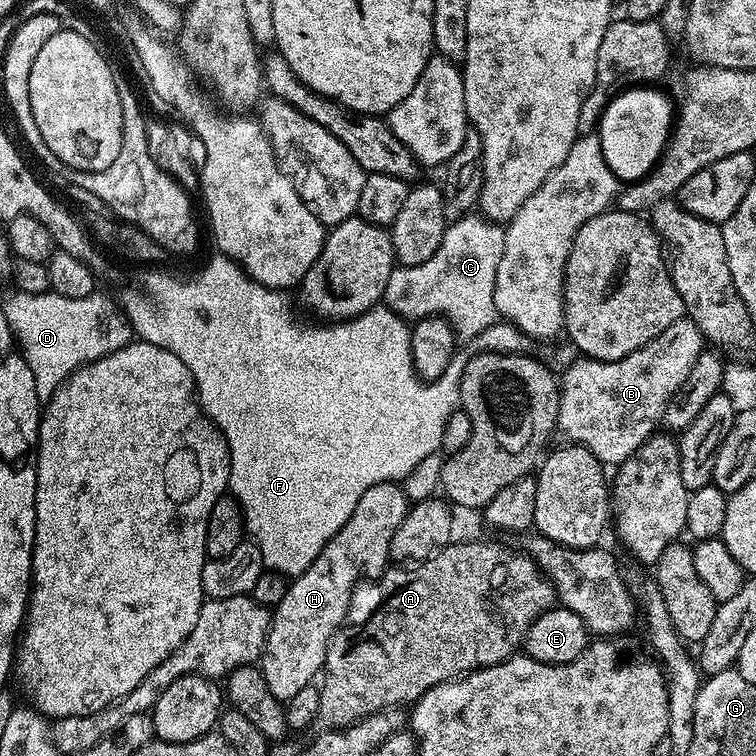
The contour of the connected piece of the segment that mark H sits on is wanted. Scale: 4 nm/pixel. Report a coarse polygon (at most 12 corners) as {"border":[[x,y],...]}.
{"border":[[378,482],[285,587],[258,661],[276,700],[321,675],[409,498]]}

